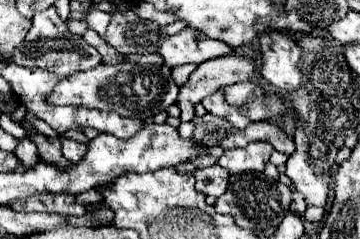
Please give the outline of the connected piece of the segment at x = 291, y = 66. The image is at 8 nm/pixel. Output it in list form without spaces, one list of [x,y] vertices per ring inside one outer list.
[[[267,31],[259,37],[261,43],[261,77],[283,89],[299,89],[299,57],[301,49],[297,43],[283,31]]]

